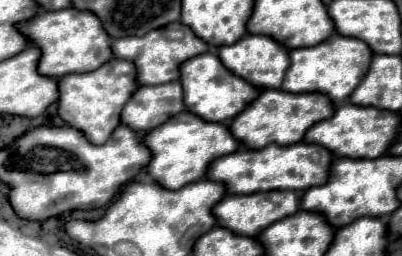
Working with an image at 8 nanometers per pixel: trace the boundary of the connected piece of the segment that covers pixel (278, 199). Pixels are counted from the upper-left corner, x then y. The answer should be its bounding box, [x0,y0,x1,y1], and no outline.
[213,190,299,236]

